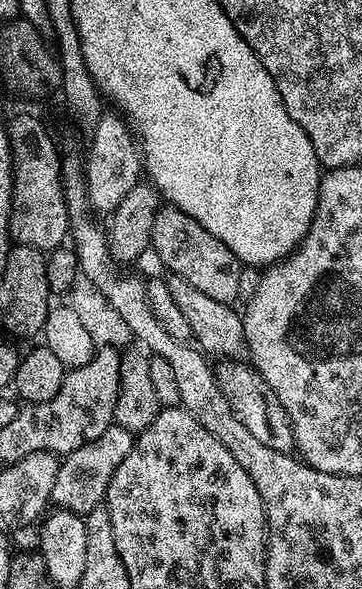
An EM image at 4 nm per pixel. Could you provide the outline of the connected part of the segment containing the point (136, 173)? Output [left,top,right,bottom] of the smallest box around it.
[85,114,144,214]

